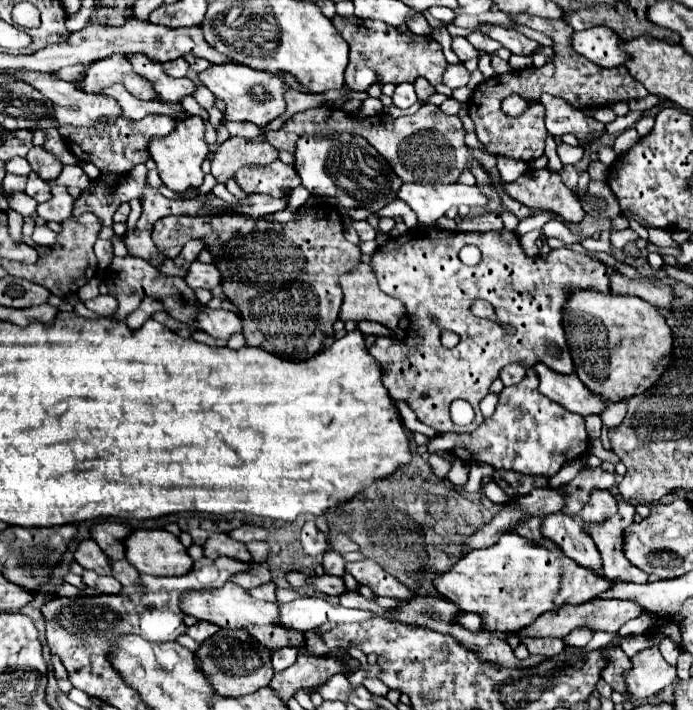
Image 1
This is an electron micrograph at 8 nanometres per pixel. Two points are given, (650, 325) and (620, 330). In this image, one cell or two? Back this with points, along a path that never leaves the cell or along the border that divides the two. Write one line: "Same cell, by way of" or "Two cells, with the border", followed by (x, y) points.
Same cell, by way of (636, 331)

